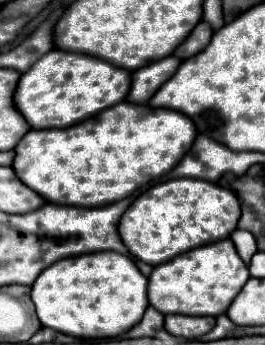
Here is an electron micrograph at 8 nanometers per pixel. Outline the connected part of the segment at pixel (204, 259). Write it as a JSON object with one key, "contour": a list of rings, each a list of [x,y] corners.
{"contour":[[[226,238],[188,250],[174,260],[156,266],[148,278],[148,300],[164,314],[220,316],[228,310],[248,278],[248,266],[240,260],[232,240]]]}

